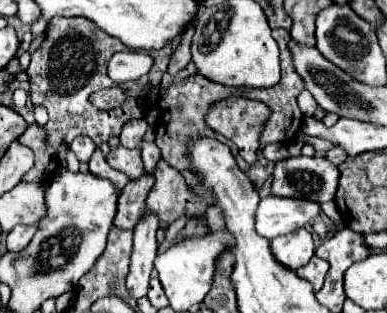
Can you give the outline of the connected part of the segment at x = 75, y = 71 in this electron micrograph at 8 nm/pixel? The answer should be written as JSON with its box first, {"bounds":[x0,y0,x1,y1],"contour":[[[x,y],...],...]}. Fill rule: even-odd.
{"bounds":[19,16,173,184],"contour":[[[57,16],[49,22],[47,36],[45,36],[41,48],[37,48],[33,52],[31,64],[27,68],[29,84],[31,84],[31,92],[29,92],[31,102],[35,106],[43,106],[49,112],[49,122],[45,128],[35,124],[23,136],[19,136],[19,142],[29,146],[35,154],[35,166],[23,176],[25,182],[41,182],[41,184],[49,182],[49,176],[57,168],[57,160],[61,160],[61,156],[69,148],[69,142],[73,142],[75,136],[85,134],[85,136],[93,138],[93,142],[97,146],[101,146],[103,142],[109,140],[111,134],[119,134],[127,120],[145,116],[147,90],[151,90],[151,86],[157,86],[161,76],[167,72],[167,64],[169,64],[169,58],[173,52],[171,42],[169,42],[169,46],[163,46],[161,50],[151,50],[155,64],[153,64],[151,72],[137,82],[137,84],[141,84],[141,88],[127,88],[127,82],[125,82],[125,92],[127,92],[125,104],[105,112],[105,110],[99,110],[97,106],[93,106],[89,96],[97,90],[117,86],[107,76],[107,64],[117,50],[125,50],[125,44],[121,44],[119,38],[113,38],[113,36],[105,34],[103,30],[99,30],[97,26],[93,26],[93,22],[89,22],[87,18]],[[45,136],[49,136],[49,144],[43,142]]]}

